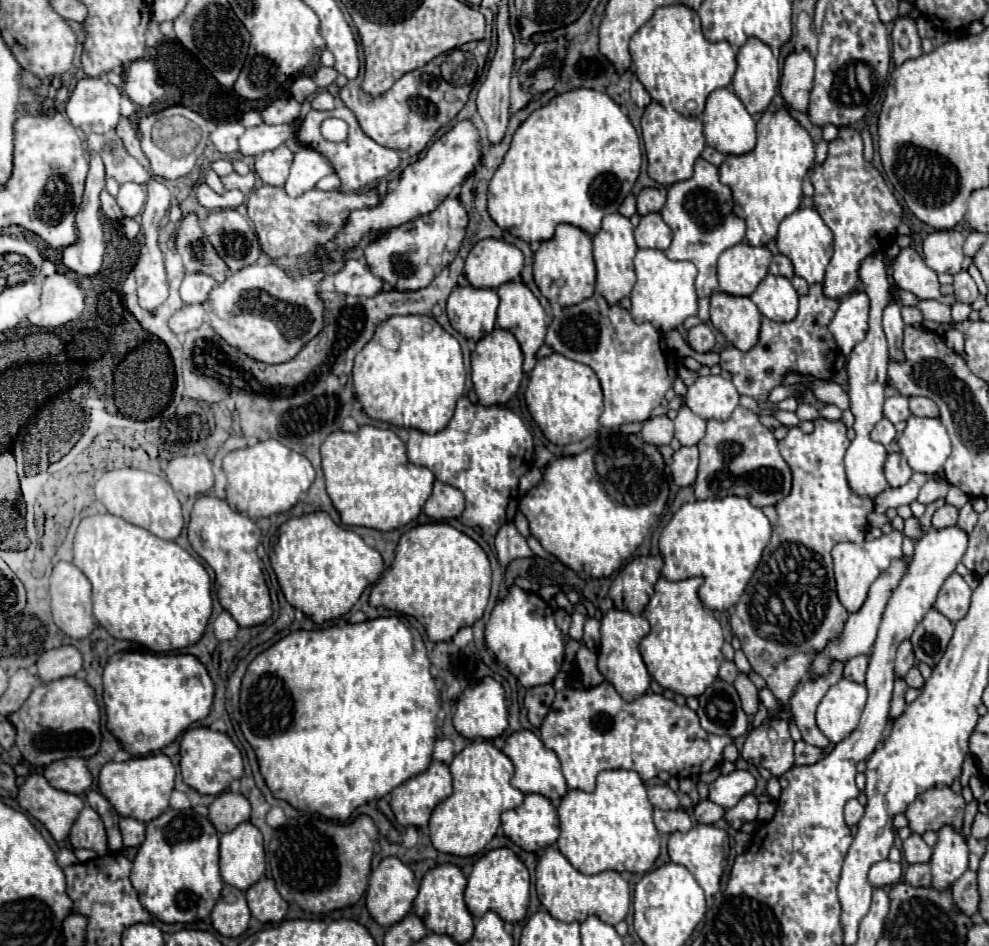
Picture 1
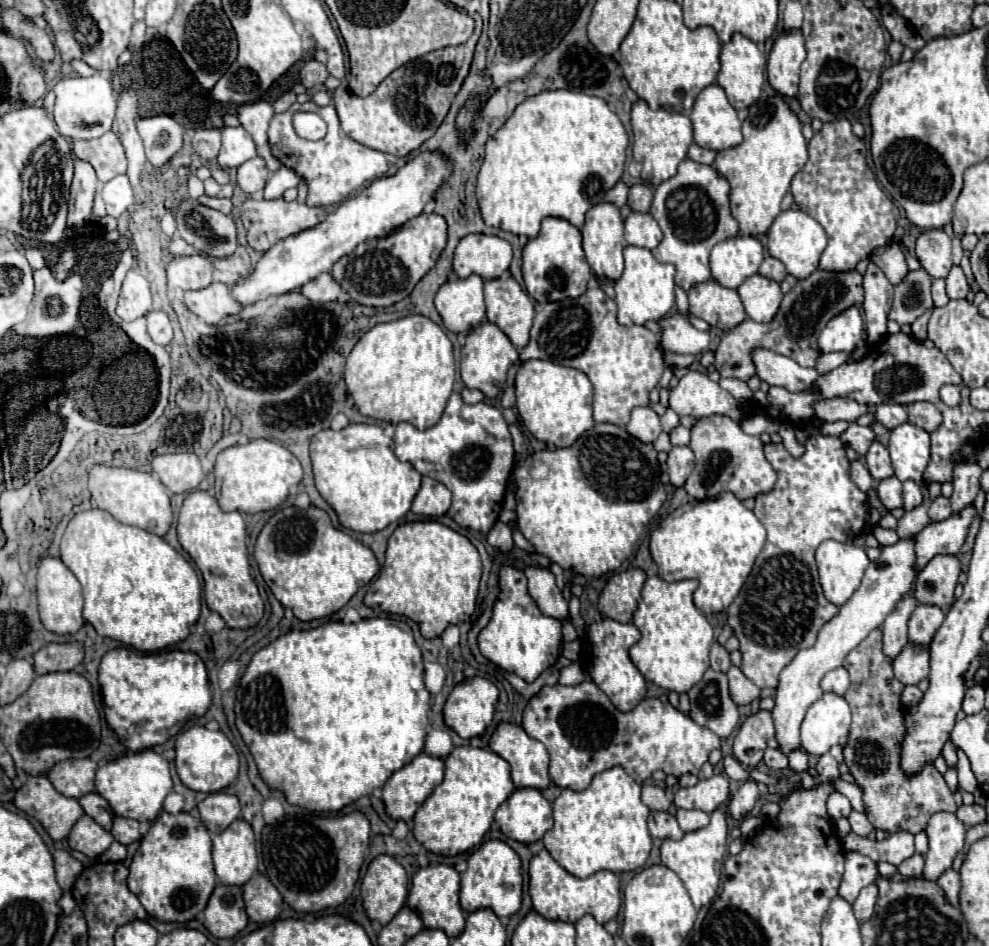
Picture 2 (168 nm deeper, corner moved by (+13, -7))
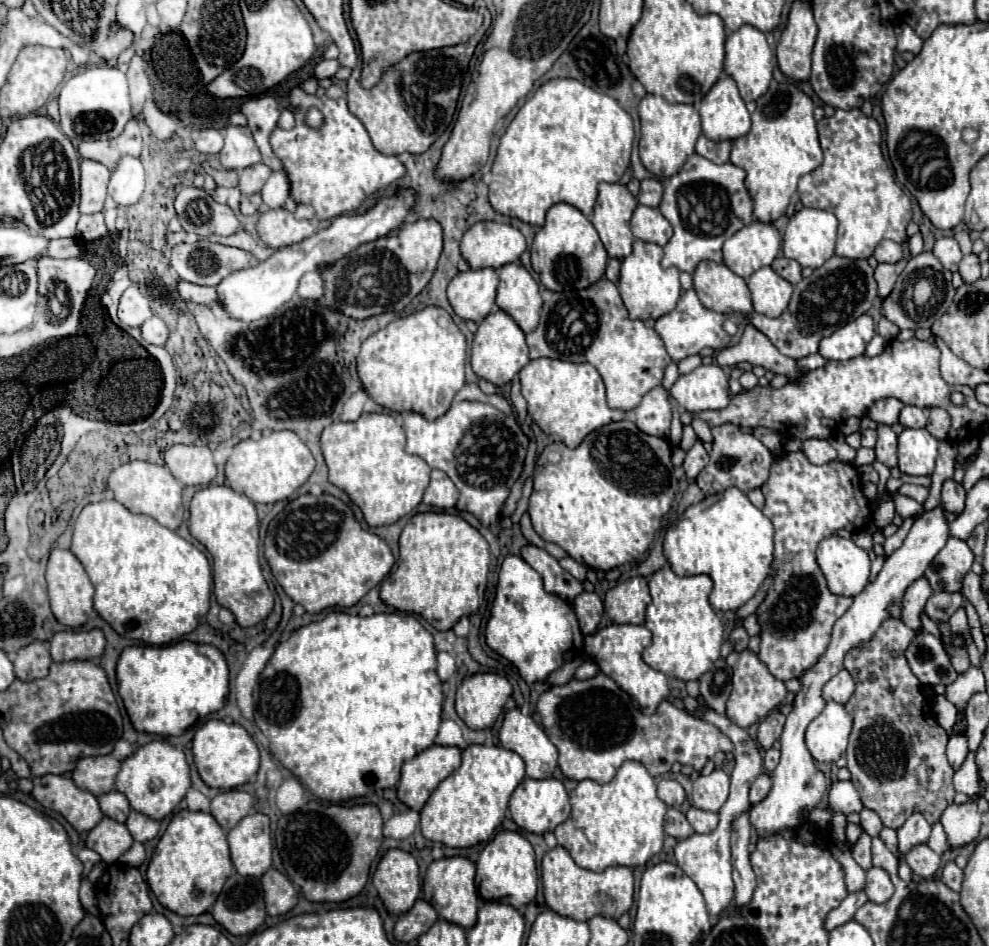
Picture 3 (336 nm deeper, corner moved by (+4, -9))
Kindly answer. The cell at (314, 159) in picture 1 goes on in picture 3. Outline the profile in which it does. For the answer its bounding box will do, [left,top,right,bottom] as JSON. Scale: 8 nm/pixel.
[261,172,289,208]

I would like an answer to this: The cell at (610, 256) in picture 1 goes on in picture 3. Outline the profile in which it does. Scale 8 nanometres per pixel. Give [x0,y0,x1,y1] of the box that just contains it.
[591,184,637,260]

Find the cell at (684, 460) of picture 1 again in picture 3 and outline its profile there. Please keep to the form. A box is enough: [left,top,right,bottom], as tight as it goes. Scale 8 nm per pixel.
[683,440,707,480]

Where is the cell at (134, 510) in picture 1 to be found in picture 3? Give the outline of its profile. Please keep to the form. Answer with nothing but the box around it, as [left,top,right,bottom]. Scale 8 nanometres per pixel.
[107,460,183,530]

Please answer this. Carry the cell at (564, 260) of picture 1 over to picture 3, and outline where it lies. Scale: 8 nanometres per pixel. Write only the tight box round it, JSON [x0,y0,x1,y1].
[531,204,609,292]

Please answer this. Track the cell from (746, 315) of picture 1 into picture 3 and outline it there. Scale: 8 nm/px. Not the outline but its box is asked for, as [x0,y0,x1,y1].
[693,262,753,318]

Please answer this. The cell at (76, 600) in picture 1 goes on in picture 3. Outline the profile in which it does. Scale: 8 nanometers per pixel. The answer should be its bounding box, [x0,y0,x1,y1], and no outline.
[47,548,93,628]

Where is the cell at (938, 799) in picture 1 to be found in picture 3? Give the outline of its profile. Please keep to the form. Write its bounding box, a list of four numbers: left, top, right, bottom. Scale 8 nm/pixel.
[845,618,955,830]

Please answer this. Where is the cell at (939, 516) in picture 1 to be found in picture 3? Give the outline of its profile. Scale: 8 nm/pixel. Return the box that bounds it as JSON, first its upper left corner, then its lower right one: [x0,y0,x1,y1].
[941,480,965,514]

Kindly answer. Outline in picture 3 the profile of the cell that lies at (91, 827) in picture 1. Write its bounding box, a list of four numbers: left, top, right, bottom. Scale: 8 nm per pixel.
[85,818,133,864]

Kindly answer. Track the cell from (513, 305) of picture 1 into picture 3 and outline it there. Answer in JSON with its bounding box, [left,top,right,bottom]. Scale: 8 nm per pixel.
[497,264,543,334]

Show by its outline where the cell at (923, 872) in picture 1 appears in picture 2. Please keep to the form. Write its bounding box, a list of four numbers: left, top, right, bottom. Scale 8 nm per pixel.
[898,854,924,878]

